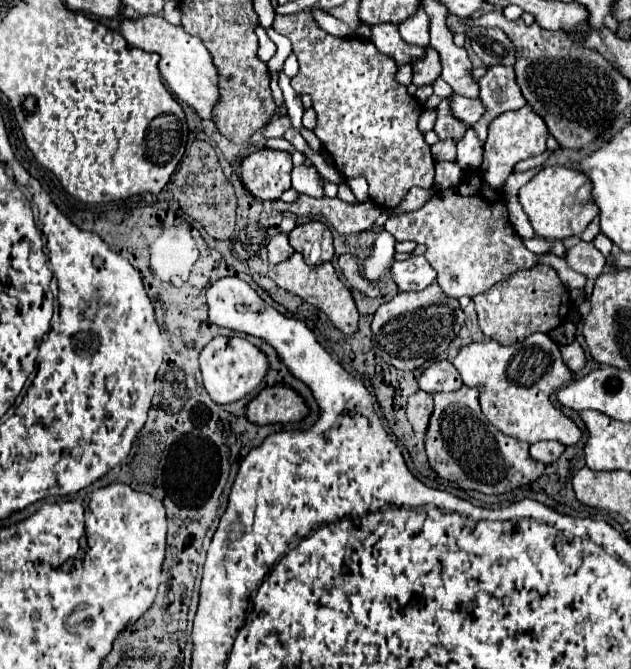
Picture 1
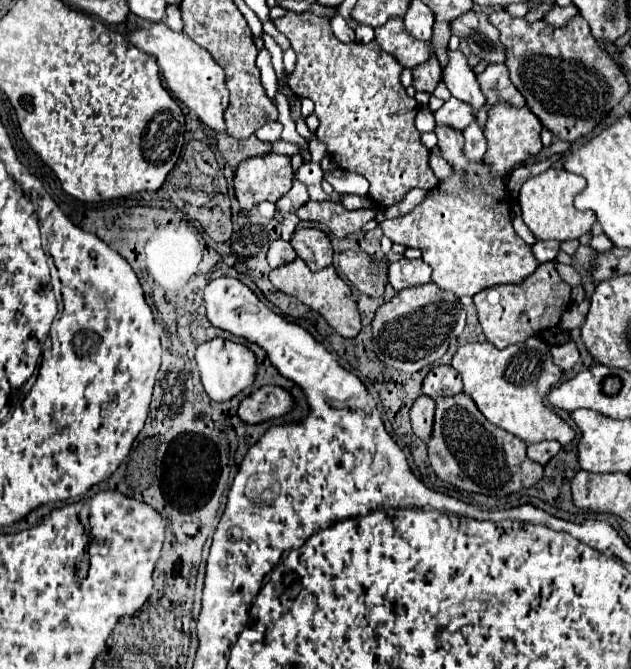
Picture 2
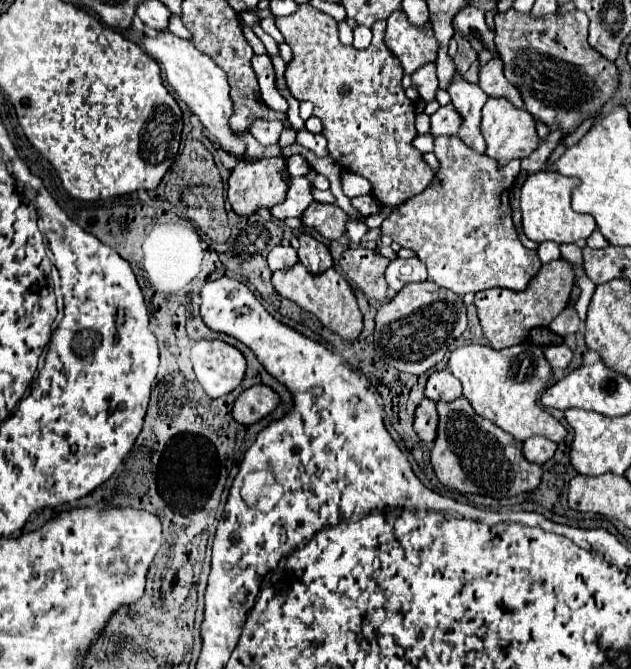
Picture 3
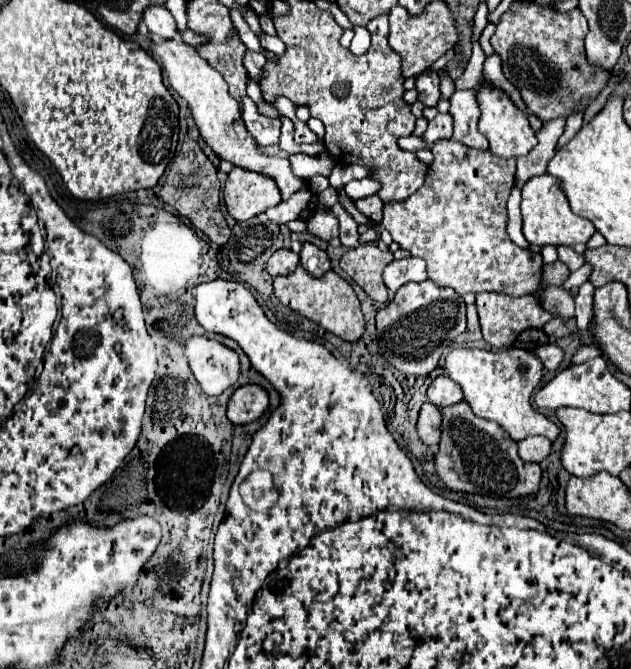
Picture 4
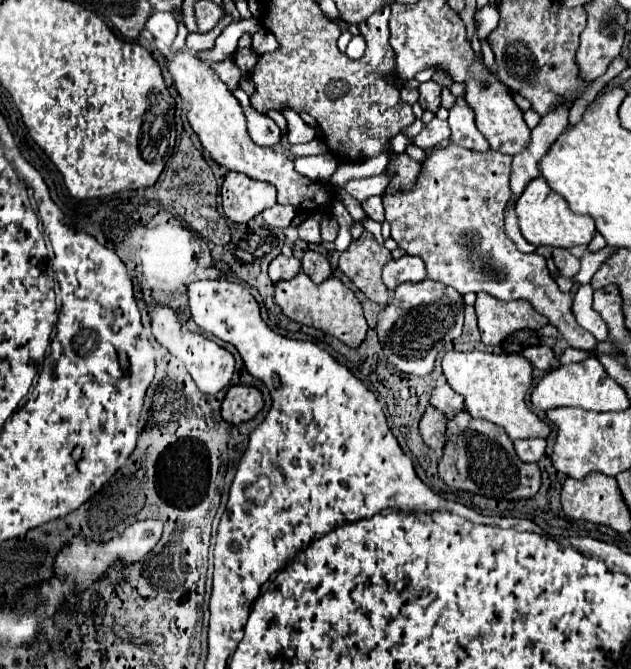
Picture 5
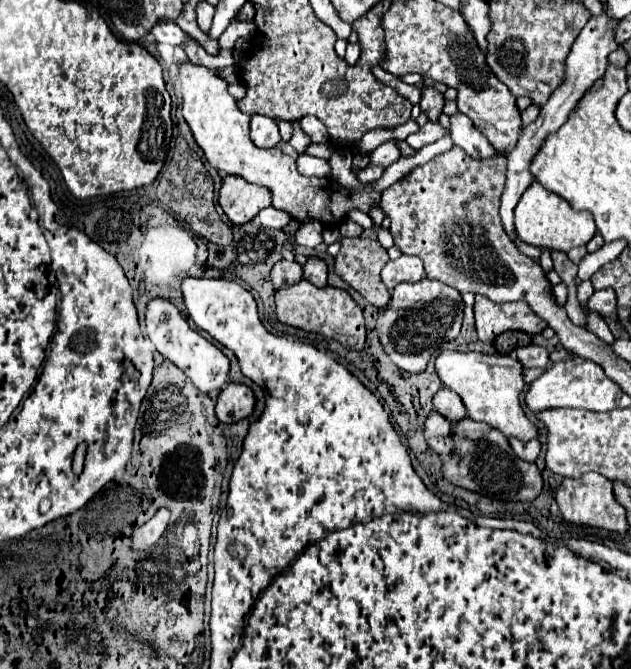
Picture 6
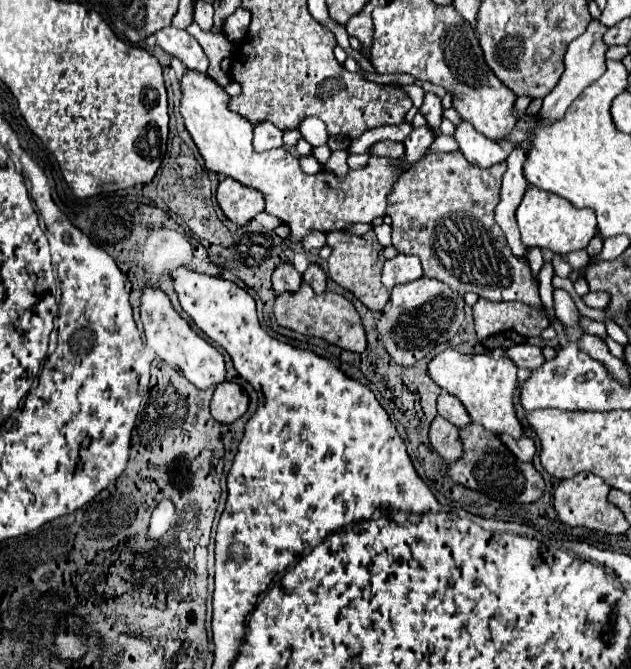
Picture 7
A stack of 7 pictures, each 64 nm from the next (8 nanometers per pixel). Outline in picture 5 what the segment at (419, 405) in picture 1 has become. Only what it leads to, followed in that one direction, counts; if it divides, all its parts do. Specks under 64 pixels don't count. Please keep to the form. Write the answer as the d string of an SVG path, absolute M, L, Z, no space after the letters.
M428 406L420 420L420 434L432 450L442 450L446 444L446 416Z

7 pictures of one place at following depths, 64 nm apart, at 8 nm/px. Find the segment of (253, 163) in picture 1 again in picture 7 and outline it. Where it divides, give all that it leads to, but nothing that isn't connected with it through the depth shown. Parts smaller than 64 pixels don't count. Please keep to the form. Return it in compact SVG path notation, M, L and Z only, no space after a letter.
M228 178L218 184L216 200L224 216L238 226L248 224L258 212L264 210L264 196L260 196L260 192L244 188L242 184L236 184Z

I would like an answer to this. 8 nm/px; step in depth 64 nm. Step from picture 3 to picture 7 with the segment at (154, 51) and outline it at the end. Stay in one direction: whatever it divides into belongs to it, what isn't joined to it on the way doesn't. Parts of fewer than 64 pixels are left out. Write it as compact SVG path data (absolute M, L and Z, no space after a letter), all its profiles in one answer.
M186 72L180 88L180 114L188 134L204 158L206 170L262 192L266 200L266 214L276 216L282 224L286 224L290 228L290 240L294 242L302 242L302 238L310 232L346 232L358 222L372 224L374 218L386 216L388 194L392 192L396 180L402 172L412 168L434 142L432 130L422 126L412 130L412 134L404 140L406 152L400 160L370 156L364 168L350 170L346 176L338 176L330 170L320 170L318 174L310 176L300 170L298 158L286 148L274 148L264 154L254 152L252 136L248 134L248 120L228 110L230 96L222 86L208 78L208 74Z

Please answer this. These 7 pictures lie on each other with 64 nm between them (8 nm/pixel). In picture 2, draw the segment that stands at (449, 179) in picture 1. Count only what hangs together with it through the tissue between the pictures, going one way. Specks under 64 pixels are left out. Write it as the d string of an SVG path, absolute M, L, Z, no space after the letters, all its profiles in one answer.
M430 154L428 162L430 162L430 168L434 170L434 174L436 174L438 180L444 180L444 178L448 178L452 174L452 168L450 168L450 164L444 158L440 158L436 154Z

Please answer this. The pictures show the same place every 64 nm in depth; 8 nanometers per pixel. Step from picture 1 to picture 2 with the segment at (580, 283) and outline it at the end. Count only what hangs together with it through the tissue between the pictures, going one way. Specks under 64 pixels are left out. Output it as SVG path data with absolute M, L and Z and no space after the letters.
M556 262L556 266L558 266L560 276L562 276L570 286L580 286L580 276L578 276L578 272L576 272L574 268L570 268L570 266L566 266L566 264L558 264L558 262Z

